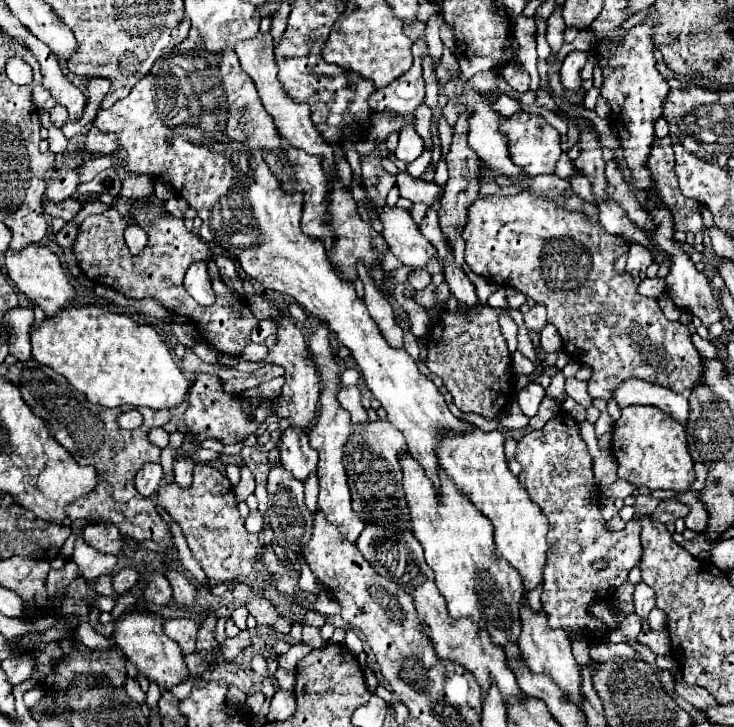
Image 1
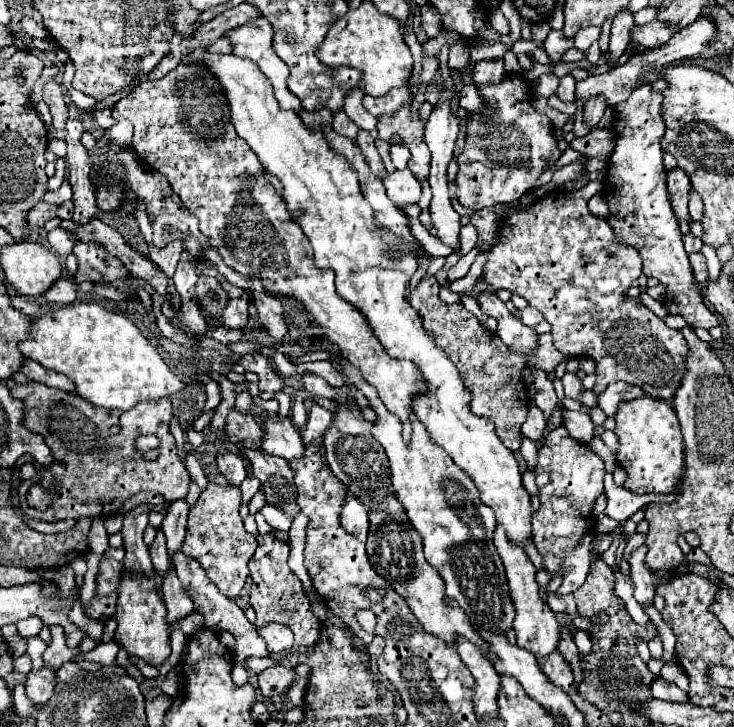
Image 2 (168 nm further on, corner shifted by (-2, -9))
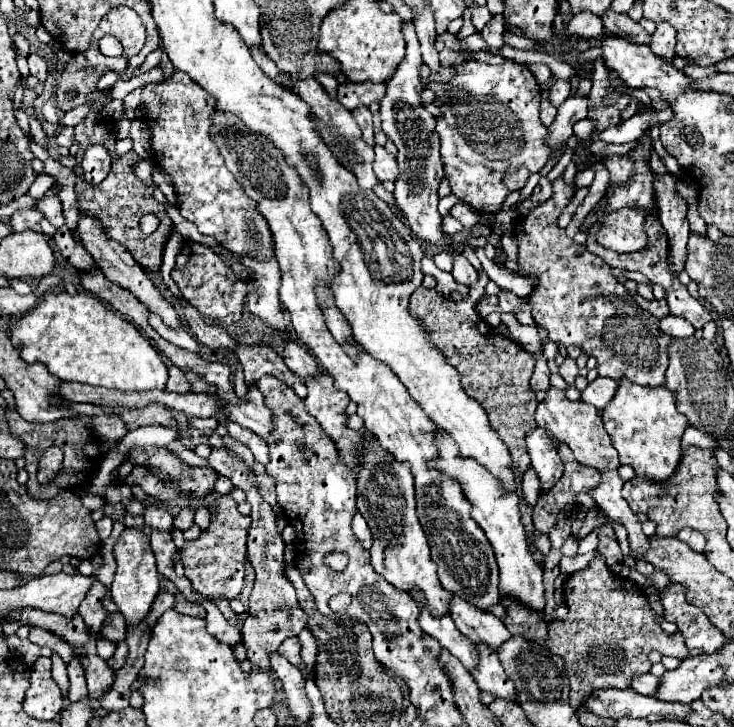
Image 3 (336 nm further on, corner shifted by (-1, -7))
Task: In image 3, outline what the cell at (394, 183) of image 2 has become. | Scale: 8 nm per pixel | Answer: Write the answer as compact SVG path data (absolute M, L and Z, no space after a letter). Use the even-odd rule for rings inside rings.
M373 145L375 149L375 161L373 161L373 171L377 175L379 181L395 181L397 175L399 175L399 167L397 167L397 161L391 153L387 153L385 147L381 145Z

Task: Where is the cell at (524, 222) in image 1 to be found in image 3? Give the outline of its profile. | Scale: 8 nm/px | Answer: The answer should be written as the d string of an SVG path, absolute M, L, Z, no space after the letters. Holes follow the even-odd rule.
M563 177L553 181L553 195L543 205L535 207L531 211L531 217L523 219L519 225L515 225L513 235L519 241L519 275L533 275L537 277L539 285L533 289L529 301L533 303L533 319L537 325L547 329L549 339L561 345L577 345L587 355L593 355L597 359L597 369L601 377L611 377L615 381L629 379L637 385L645 387L659 387L665 379L667 369L667 343L671 341L671 335L665 335L659 329L659 319L651 313L639 309L635 299L629 295L629 291L611 275L611 267L599 259L597 255L591 255L585 245L573 243L571 237L565 235L563 229L557 227L557 219L561 211L569 205L569 197L573 195L573 189L563 181Z

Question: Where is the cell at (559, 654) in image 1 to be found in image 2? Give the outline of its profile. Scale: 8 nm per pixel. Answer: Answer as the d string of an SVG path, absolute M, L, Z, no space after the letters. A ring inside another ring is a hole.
M496 529L494 533L494 543L496 549L504 561L506 567L506 577L508 577L508 585L510 585L510 597L516 605L516 619L514 619L514 631L518 637L518 645L526 651L530 651L534 657L546 659L550 653L558 651L558 643L560 643L560 623L556 621L556 615L552 613L552 609L540 599L538 595L538 583L536 583L536 569L530 563L530 559L526 557L526 553L518 547L512 545L510 541L506 541L506 533L504 529Z

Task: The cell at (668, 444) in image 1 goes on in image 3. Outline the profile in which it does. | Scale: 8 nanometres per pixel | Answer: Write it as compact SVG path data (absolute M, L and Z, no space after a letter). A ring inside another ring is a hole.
M621 379L613 399L601 411L601 417L611 445L619 453L619 461L631 465L635 475L647 475L651 481L661 483L675 471L681 459L681 437L687 429L687 417L677 411L675 395L665 385L639 387L637 383Z

